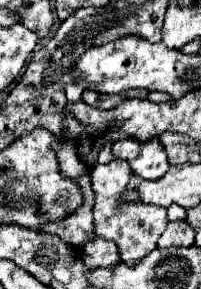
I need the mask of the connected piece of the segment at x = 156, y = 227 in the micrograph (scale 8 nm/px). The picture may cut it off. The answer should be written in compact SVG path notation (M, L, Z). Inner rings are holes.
M115 158L107 164L97 164L91 170L91 178L93 178L93 190L95 190L95 206L93 206L95 234L99 238L113 240L119 246L121 260L125 260L125 264L129 266L137 264L139 260L143 260L149 252L157 248L157 240L169 224L167 210L161 206L151 206L151 204L141 204L141 202L121 204L123 192L131 178L131 168L125 160Z

